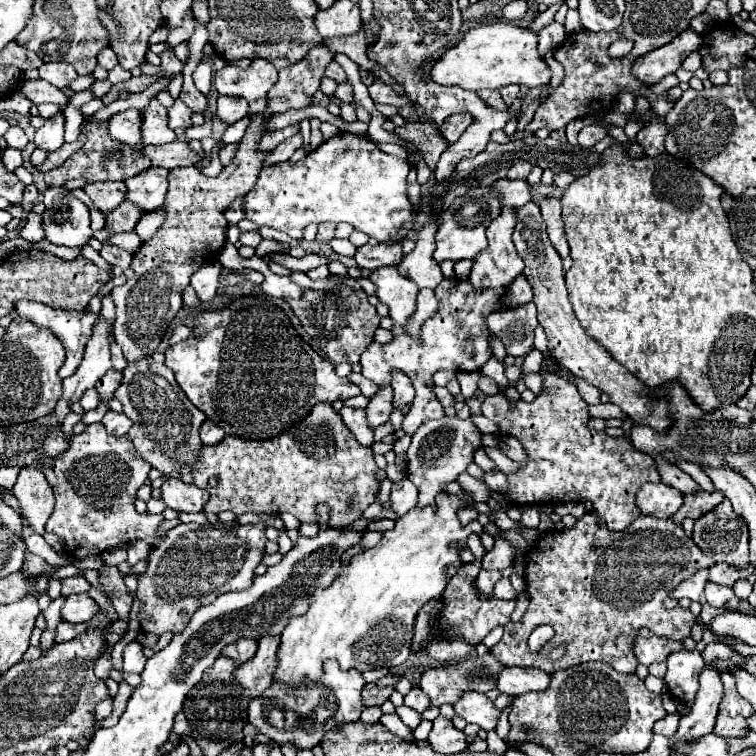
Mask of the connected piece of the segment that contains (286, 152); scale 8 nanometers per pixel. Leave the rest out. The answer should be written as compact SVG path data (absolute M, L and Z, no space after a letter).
M298 132L298 134L294 134L292 138L288 138L286 142L282 142L280 146L276 146L274 148L274 152L266 158L266 166L270 166L270 164L278 164L278 162L286 162L298 148L302 146L302 134Z

